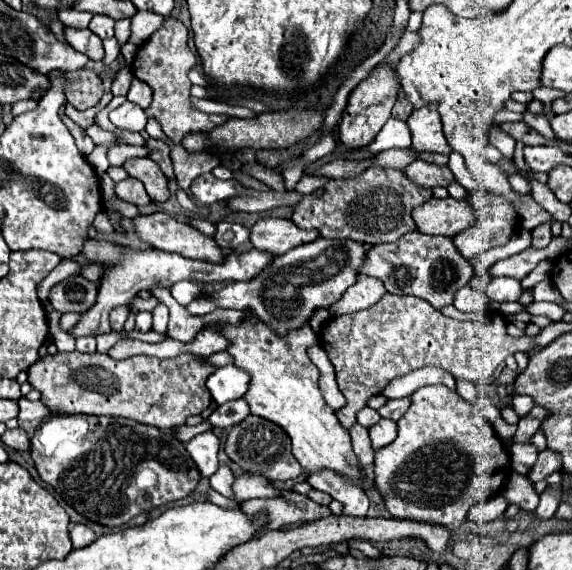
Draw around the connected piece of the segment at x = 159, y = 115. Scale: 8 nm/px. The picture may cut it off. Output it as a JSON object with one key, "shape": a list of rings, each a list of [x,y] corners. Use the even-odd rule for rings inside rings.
{"shape":[[[164,17],[164,23],[162,27],[152,33],[144,43],[142,47],[138,49],[136,53],[136,59],[132,63],[132,75],[142,79],[144,83],[148,83],[154,91],[154,99],[152,99],[152,105],[150,109],[146,109],[146,115],[148,117],[156,117],[164,135],[174,143],[174,145],[182,145],[182,139],[188,135],[188,133],[208,133],[218,125],[222,125],[228,115],[218,115],[218,121],[214,117],[196,109],[190,101],[190,79],[188,79],[188,73],[196,67],[198,59],[196,55],[190,51],[188,47],[188,29],[182,25],[182,21],[174,19],[174,17]]]}

